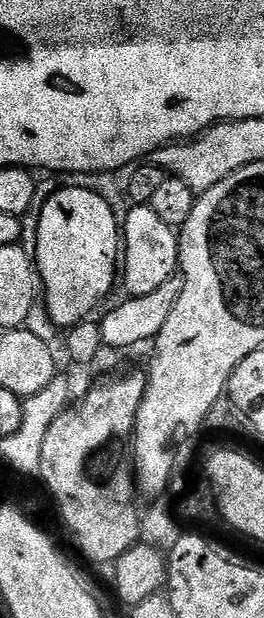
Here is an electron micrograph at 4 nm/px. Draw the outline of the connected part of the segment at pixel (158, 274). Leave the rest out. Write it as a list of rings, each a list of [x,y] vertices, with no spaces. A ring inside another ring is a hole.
[[[132,206],[122,226],[122,284],[129,297],[154,294],[162,282],[177,275],[180,262],[180,242],[177,229],[166,226],[158,214],[147,206]]]

